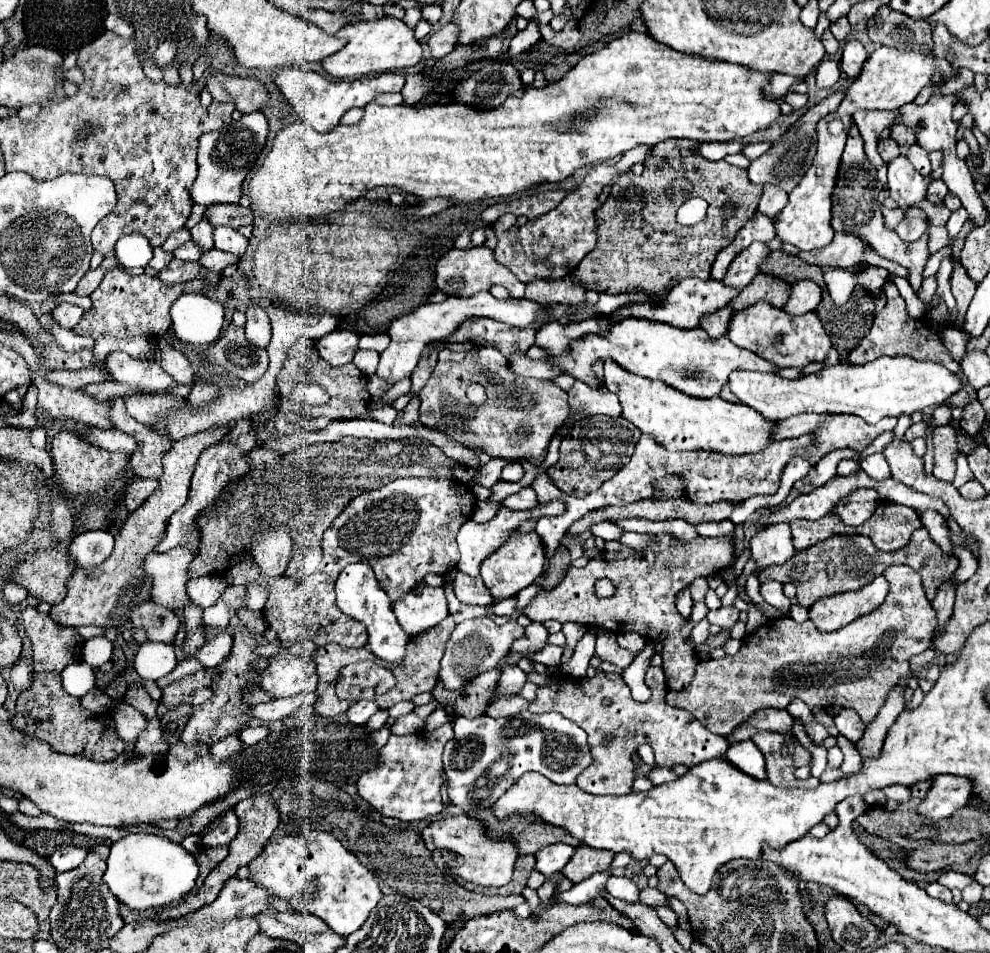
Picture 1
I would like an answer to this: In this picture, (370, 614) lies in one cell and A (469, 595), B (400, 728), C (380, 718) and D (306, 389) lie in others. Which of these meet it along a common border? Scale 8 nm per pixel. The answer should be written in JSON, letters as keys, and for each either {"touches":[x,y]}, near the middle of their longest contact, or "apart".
{"A":"apart","B":"apart","C":"apart","D":"apart"}

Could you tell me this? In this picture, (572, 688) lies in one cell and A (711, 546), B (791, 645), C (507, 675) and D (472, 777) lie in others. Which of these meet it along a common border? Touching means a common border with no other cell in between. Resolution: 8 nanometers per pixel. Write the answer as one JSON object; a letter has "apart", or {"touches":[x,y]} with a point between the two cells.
{"A":{"touches":[665,677]},"B":{"touches":[691,715]},"C":{"touches":[503,695]},"D":{"touches":[563,717]}}

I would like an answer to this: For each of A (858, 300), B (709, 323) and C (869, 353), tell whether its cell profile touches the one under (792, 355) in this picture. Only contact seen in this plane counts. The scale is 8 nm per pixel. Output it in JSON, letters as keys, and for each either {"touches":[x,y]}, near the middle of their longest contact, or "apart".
{"A":{"touches":[823,327]},"B":{"touches":[729,323]},"C":"apart"}

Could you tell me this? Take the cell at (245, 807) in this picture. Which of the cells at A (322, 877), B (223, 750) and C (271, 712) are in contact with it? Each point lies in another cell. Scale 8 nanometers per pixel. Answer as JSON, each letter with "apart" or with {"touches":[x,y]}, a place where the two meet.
{"A":{"touches":[256,857]},"B":"apart","C":"apart"}

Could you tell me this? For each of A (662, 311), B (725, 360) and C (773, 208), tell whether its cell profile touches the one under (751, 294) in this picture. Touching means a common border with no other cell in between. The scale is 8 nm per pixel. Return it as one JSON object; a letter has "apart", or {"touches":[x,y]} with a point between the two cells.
{"A":{"touches":[733,298]},"B":"apart","C":"apart"}

